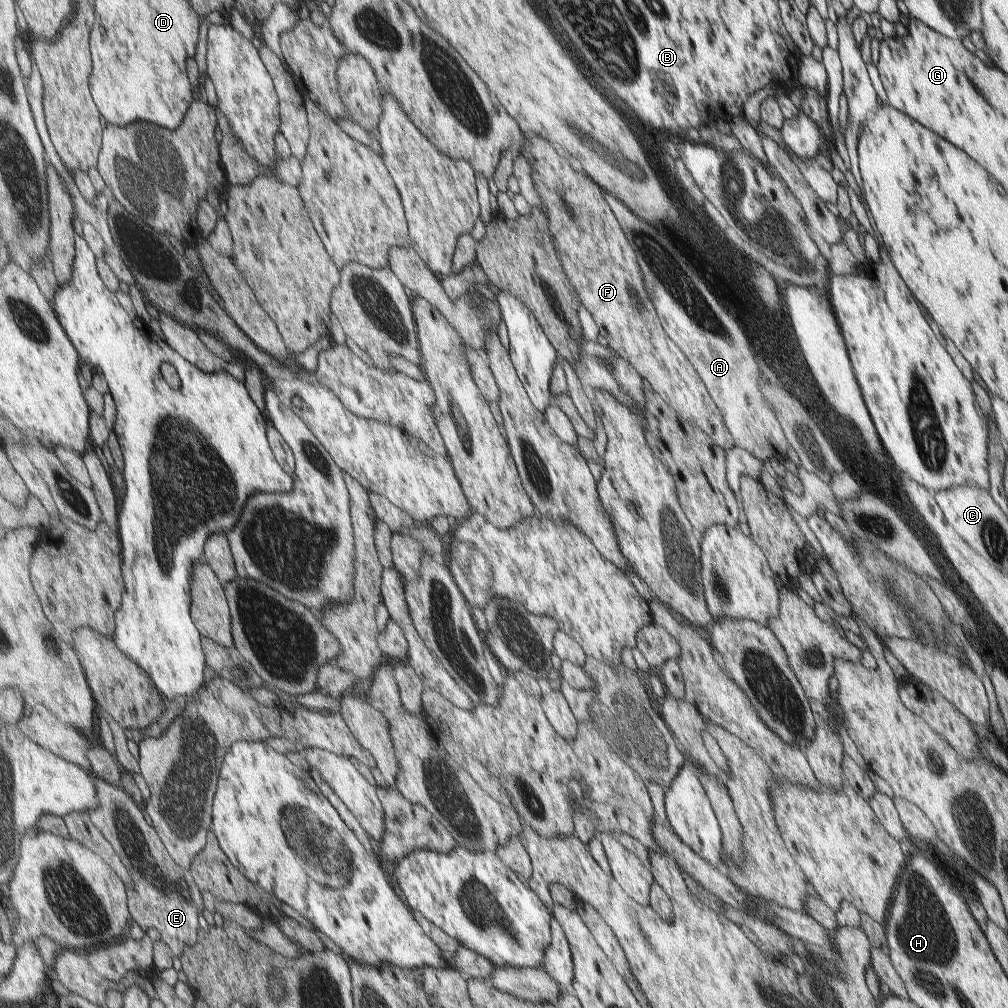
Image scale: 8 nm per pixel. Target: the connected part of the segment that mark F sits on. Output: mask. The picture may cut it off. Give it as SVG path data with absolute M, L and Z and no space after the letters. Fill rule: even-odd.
M527 136L521 154L532 163L532 177L536 191L546 209L545 214L549 219L549 234L553 236L553 249L557 260L559 260L567 280L570 280L575 287L579 300L582 300L582 305L592 316L601 338L605 338L605 344L631 364L646 386L662 396L667 406L675 406L673 410L677 412L679 418L689 420L689 408L691 408L691 422L701 432L705 432L723 450L733 448L732 436L725 426L723 415L714 402L709 402L709 406L705 406L705 402L701 402L701 381L696 370L688 358L685 358L685 355L676 347L676 343L673 343L672 339L668 337L668 333L656 315L652 300L646 293L634 250L625 238L609 205L603 200L603 194L597 188L596 183L587 178L585 174L573 170L571 162L567 160L568 154L563 156L562 151L546 138Z

